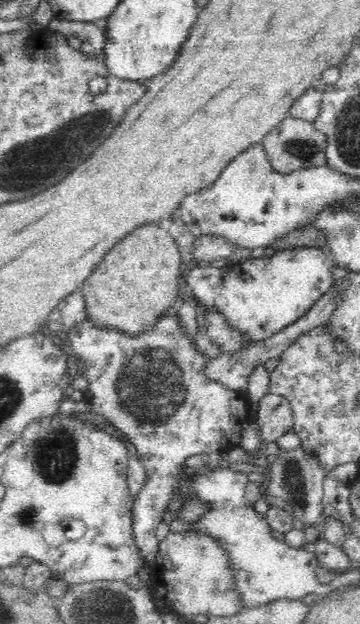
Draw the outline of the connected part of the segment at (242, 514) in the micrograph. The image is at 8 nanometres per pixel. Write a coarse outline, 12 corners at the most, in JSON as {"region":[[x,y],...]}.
{"region":[[247,473],[188,475],[174,491],[212,509],[194,530],[230,549],[244,607],[336,589],[319,560],[272,537],[245,505]]}

